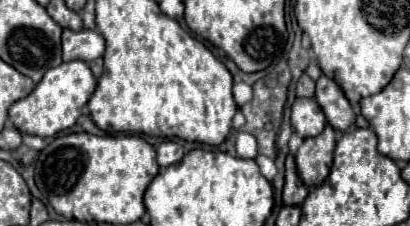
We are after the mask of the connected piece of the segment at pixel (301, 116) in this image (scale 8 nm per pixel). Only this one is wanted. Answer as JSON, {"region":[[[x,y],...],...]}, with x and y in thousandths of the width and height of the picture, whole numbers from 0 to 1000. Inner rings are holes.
{"region":[[[722,438],[712,465],[712,571],[737,606],[771,606],[790,580],[795,527],[766,438]]]}

